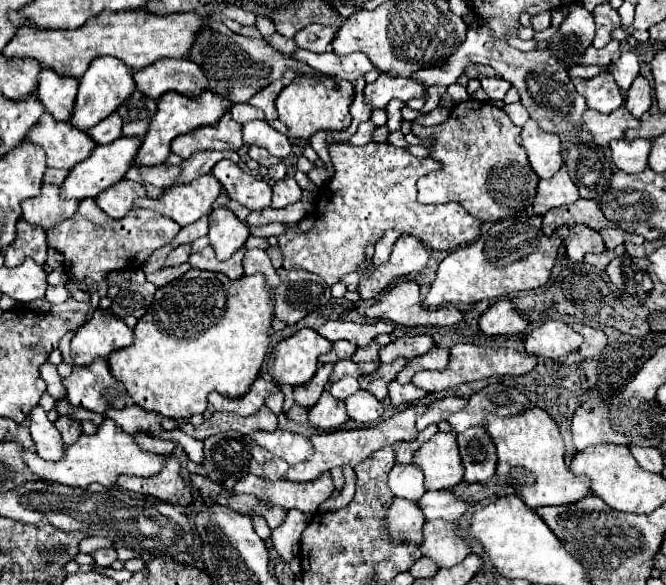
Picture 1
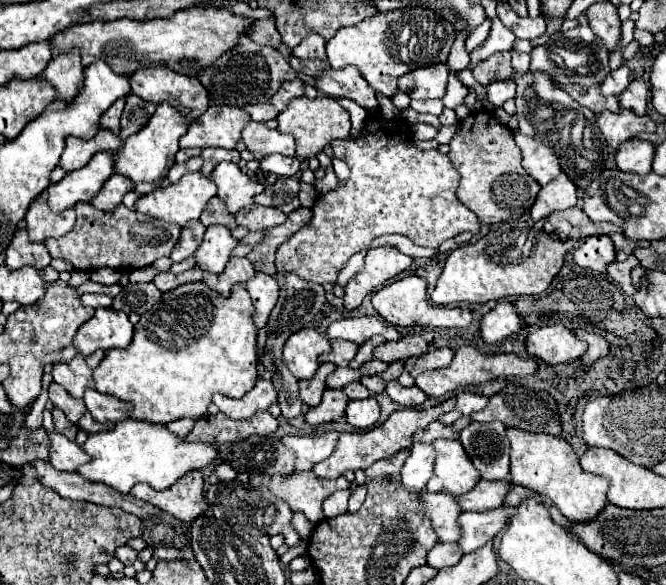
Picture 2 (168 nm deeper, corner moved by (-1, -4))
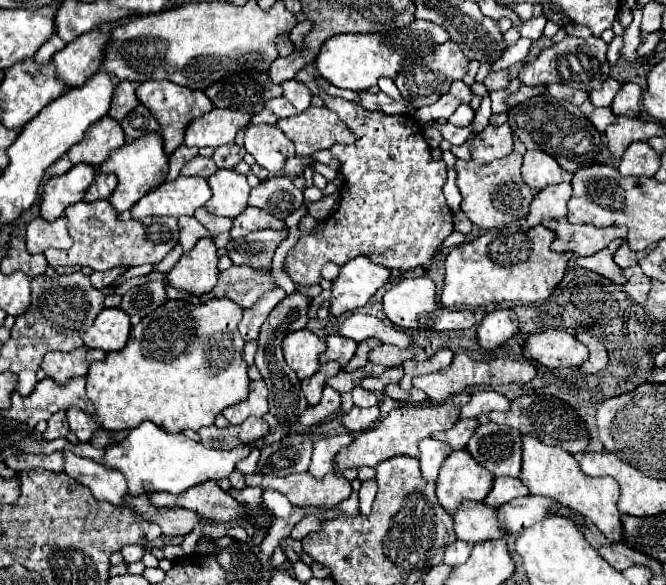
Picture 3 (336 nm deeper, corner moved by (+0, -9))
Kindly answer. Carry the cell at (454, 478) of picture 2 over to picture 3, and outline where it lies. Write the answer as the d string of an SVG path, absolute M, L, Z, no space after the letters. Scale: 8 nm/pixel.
M455 451L439 471L437 499L449 513L455 513L467 499L483 501L493 487L493 479L495 477L491 477L491 473L469 455L469 451Z

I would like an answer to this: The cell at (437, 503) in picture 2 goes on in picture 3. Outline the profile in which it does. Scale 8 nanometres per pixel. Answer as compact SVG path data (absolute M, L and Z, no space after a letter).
M465 501L455 519L455 535L461 541L487 541L505 537L505 529L497 521L497 507L491 507L483 501Z

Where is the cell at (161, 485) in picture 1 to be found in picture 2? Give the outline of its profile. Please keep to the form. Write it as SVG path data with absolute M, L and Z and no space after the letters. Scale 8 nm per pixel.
M192 470L176 480L166 490L152 490L148 484L136 484L130 494L144 502L158 506L160 510L176 516L182 522L192 522L196 516L206 512L206 496L204 496L204 478L202 472Z

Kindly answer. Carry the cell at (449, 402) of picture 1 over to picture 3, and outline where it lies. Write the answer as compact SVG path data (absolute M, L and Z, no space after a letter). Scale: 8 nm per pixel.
M477 391L473 393L473 399L461 409L461 419L467 417L477 417L481 413L491 413L491 411L507 411L511 407L511 401L495 391Z

